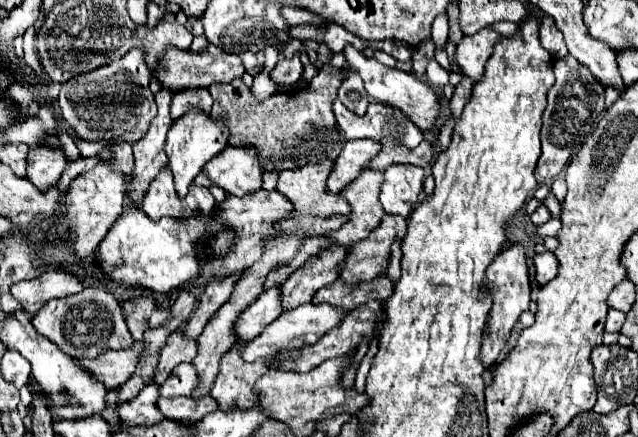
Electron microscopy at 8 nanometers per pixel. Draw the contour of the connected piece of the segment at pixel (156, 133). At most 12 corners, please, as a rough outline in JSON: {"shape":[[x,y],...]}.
{"shape":[[170,89],[156,93],[158,113],[132,145],[136,165],[130,197],[138,203],[168,163]]}

